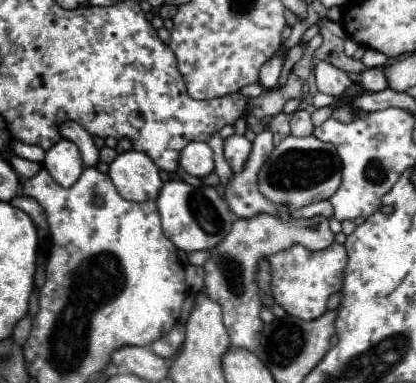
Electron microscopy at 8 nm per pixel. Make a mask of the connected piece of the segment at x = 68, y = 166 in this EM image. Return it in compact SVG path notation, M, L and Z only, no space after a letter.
M61 139L47 151L43 165L61 187L71 187L85 169L77 145L67 139Z

